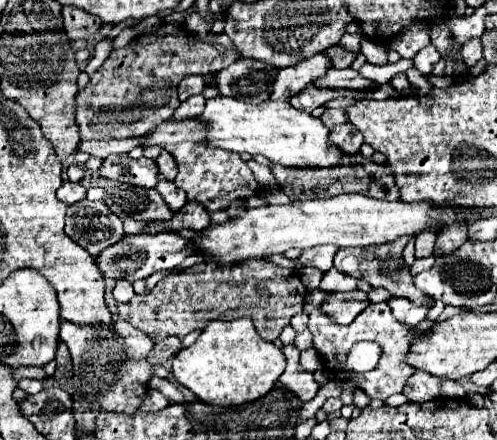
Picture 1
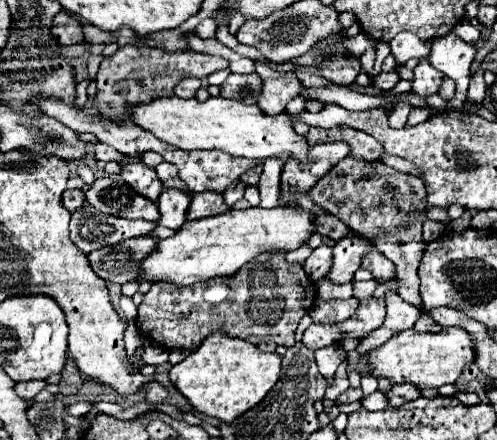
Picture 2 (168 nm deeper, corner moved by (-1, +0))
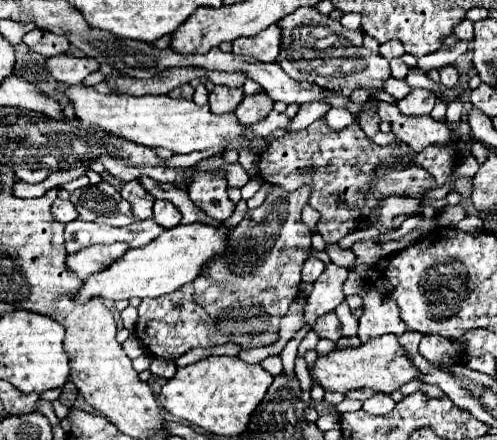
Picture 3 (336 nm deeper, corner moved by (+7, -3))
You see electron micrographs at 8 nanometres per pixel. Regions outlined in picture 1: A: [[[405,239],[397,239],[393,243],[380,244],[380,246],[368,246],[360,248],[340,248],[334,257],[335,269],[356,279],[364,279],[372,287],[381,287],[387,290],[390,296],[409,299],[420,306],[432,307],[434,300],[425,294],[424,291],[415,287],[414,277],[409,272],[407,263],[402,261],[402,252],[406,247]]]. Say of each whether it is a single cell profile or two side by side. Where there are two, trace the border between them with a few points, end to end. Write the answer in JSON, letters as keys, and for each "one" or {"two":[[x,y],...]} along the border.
{"A":"one"}

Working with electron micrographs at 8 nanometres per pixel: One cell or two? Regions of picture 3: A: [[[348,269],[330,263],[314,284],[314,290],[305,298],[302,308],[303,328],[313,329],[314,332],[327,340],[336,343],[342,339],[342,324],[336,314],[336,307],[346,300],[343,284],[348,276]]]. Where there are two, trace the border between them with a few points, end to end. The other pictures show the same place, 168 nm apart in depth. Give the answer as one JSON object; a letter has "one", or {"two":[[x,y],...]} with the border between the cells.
{"A":{"two":[[334,311],[328,311],[319,317],[313,328]]}}

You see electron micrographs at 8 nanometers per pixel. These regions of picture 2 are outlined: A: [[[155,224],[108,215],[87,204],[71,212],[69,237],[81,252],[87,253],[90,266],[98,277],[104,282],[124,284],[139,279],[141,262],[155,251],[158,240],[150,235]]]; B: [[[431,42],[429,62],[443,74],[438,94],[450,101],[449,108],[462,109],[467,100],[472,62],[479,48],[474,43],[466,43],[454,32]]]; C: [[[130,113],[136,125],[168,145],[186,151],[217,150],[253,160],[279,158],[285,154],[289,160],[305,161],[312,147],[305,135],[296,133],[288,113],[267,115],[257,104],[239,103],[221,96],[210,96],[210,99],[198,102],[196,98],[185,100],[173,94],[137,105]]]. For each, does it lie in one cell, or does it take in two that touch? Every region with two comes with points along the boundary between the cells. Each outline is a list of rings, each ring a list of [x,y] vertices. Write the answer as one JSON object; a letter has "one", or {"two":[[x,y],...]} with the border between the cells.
{"A":{"two":[[149,234],[129,237],[114,245],[96,248],[87,254]]},"B":{"two":[[443,76],[450,77],[454,83],[454,94],[451,100]]},"C":"one"}

